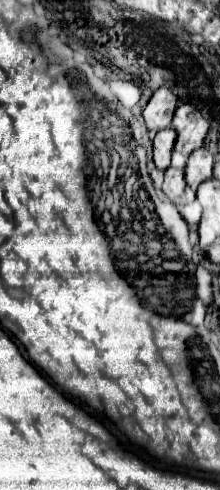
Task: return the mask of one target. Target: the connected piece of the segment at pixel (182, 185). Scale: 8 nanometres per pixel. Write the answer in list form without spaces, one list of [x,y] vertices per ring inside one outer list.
[[[168,168],[164,172],[164,184],[162,184],[162,192],[178,206],[188,204],[194,200],[194,190],[188,188],[186,180],[184,180],[184,172],[182,170],[174,170]]]

